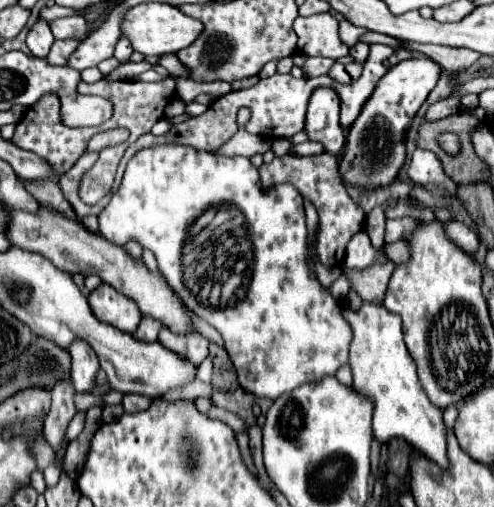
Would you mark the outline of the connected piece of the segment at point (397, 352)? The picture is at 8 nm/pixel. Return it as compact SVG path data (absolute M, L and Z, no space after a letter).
M364 303L356 311L344 307L342 313L352 327L348 361L354 375L354 387L374 399L374 437L380 443L390 437L402 437L440 467L446 467L446 425L442 421L442 411L430 403L426 391L422 391L418 383L416 363L402 339L402 319L386 311L386 307L370 303Z

